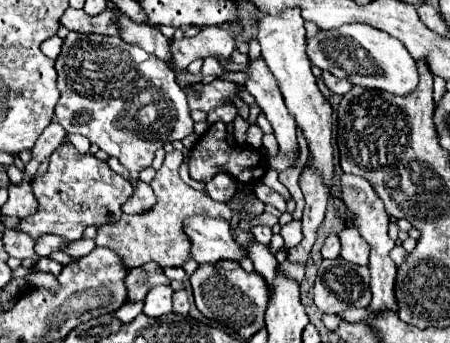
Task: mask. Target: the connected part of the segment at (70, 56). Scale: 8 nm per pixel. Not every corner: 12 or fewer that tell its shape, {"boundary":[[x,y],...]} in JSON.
{"boundary":[[70,31],[54,119],[130,171],[194,133],[174,71]]}

